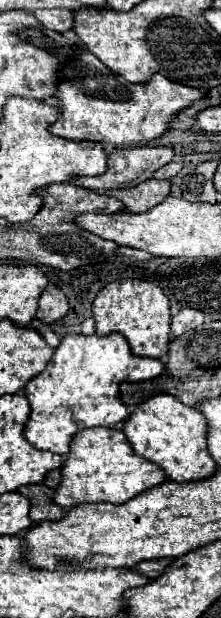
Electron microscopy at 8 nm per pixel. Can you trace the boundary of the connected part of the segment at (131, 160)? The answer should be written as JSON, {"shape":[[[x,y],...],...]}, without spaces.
{"shape":[[[134,146],[134,148],[116,148],[110,158],[108,158],[108,170],[102,176],[88,176],[88,178],[76,178],[74,184],[82,188],[92,188],[92,190],[116,190],[116,188],[130,188],[138,186],[140,182],[152,180],[154,172],[160,170],[162,166],[170,164],[174,160],[174,150],[172,148],[158,148],[158,146]]]}

